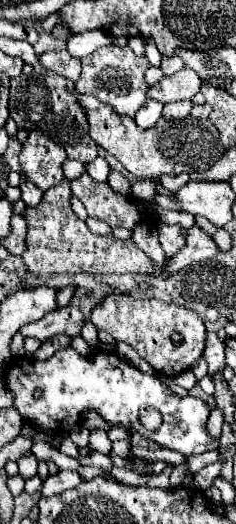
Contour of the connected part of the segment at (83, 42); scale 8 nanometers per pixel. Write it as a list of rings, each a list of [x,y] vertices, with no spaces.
[[[97,30],[97,32],[83,32],[83,34],[77,34],[77,36],[71,36],[69,42],[67,42],[67,50],[69,54],[73,54],[75,58],[83,58],[83,56],[89,56],[93,54],[97,48],[101,46],[107,46],[113,42],[113,36],[111,34],[105,34],[103,30]]]

